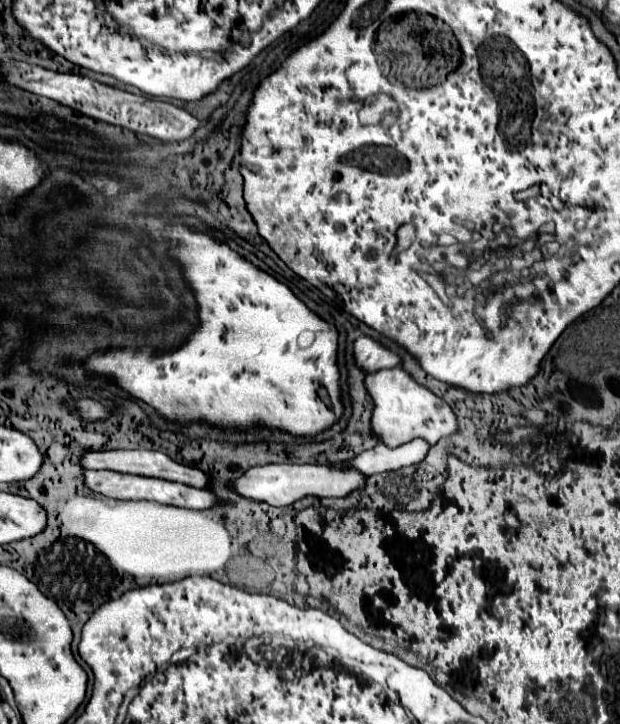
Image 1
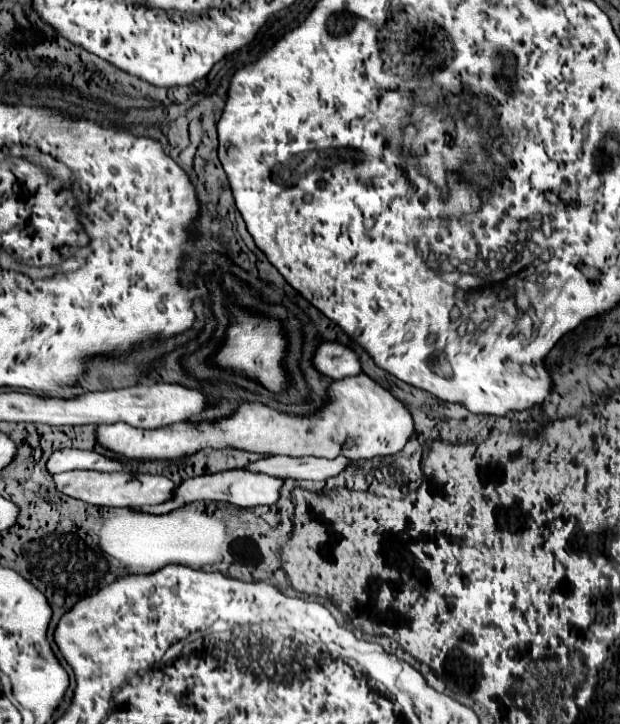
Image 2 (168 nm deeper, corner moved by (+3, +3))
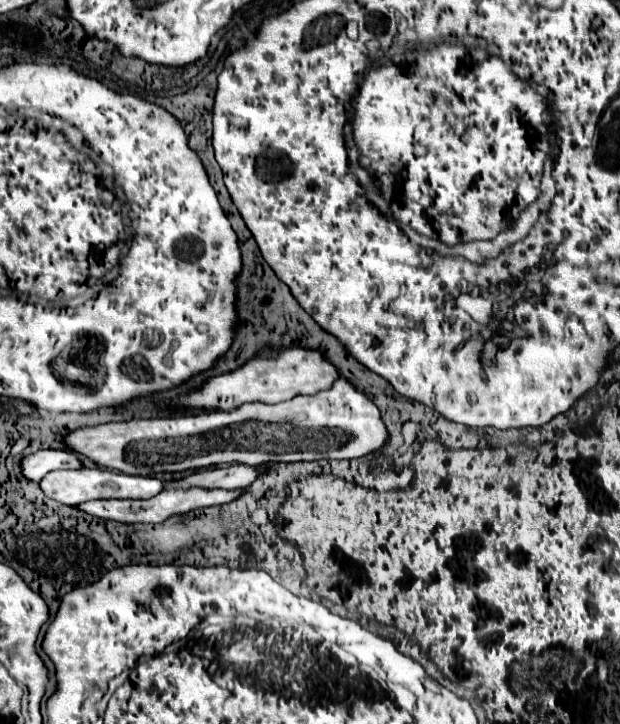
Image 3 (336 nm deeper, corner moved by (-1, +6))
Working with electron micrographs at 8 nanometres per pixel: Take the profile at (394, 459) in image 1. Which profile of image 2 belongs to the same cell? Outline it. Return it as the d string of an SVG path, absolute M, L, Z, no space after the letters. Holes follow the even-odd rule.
M264 457L254 463L248 463L244 469L254 473L264 473L278 479L312 479L312 481L326 481L338 471L348 467L348 459L318 459L318 457Z

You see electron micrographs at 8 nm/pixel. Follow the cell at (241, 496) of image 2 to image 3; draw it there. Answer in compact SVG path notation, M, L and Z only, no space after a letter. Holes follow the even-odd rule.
M166 486L158 496L148 498L148 500L94 500L94 502L86 502L80 504L78 508L102 518L102 520L116 520L116 522L126 522L126 524L136 524L136 522L144 522L144 524L158 524L164 522L170 516L178 516L178 514L188 514L190 510L196 508L204 508L204 506L218 506L218 504L228 504L238 500L244 494L244 488L236 488L236 490L224 490L224 488L200 488L200 486L192 486L192 488L172 488Z

